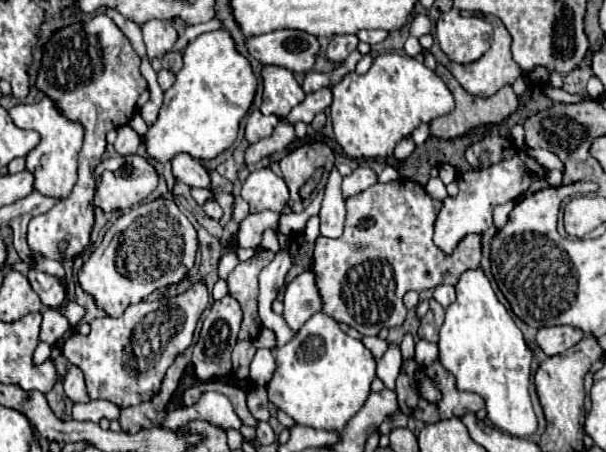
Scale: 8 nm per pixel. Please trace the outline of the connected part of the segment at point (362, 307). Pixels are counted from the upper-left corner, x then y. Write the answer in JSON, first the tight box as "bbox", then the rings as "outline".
{"bbox":[314,179,482,335],"outline":[[[396,179],[386,185],[372,185],[364,193],[348,199],[346,203],[346,223],[340,239],[316,239],[314,249],[314,275],[316,285],[322,295],[324,313],[334,317],[338,323],[346,323],[356,329],[360,335],[378,335],[382,327],[398,327],[406,319],[406,307],[402,297],[406,291],[432,289],[440,283],[454,285],[462,271],[478,267],[482,259],[482,235],[466,235],[452,255],[444,255],[440,247],[434,245],[432,231],[436,215],[440,213],[442,203],[426,195],[424,187],[408,179]]]}

